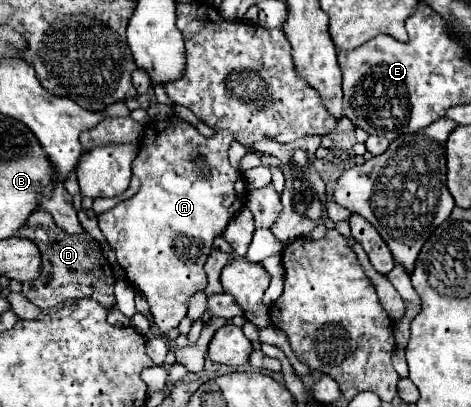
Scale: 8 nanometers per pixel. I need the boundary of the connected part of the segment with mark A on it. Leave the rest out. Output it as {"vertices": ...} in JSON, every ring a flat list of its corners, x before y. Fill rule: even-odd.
{"vertices":[[172,117,162,127,148,127,142,141,140,153,132,163,132,174,140,179,138,193,100,213,98,223,108,245,116,251,116,261,126,271,126,279,146,295,156,329,160,333,168,333,186,317,188,297,206,289,208,279,204,263,212,251,212,241,224,231,234,213,244,207,248,189,240,173,228,163,228,149,234,143,228,129,214,129,214,133,206,137,192,123]]}

